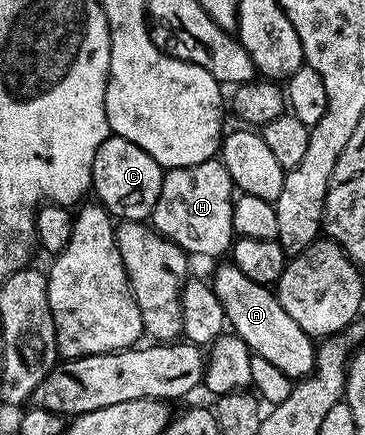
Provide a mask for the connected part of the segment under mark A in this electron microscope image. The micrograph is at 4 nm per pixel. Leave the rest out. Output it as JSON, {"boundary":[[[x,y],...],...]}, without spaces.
{"boundary":[[[231,263],[218,266],[216,274],[210,277],[210,284],[222,303],[222,311],[231,332],[240,337],[255,356],[274,363],[278,371],[293,379],[307,377],[311,373],[316,365],[313,338],[302,331],[302,327],[298,327],[290,315],[286,315],[282,303],[269,286],[254,283],[254,279],[246,279],[246,275],[242,275],[242,271],[238,271],[238,267]]]}

